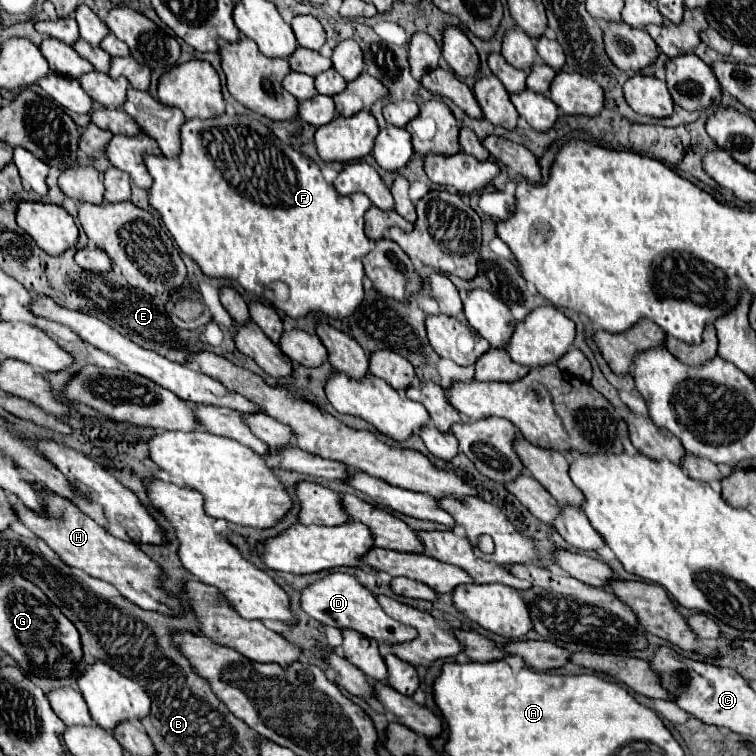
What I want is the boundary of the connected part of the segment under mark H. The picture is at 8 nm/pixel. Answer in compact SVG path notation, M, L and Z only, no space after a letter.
M36 484L36 492L44 492L44 512L32 512L24 504L16 502L16 516L24 522L38 538L42 538L68 566L80 568L88 576L100 578L112 584L124 598L138 604L144 610L158 610L164 614L180 614L180 600L168 596L160 590L160 566L154 564L134 542L124 542L112 536L106 528L96 524L90 516L86 516L76 504L48 492L40 484Z

